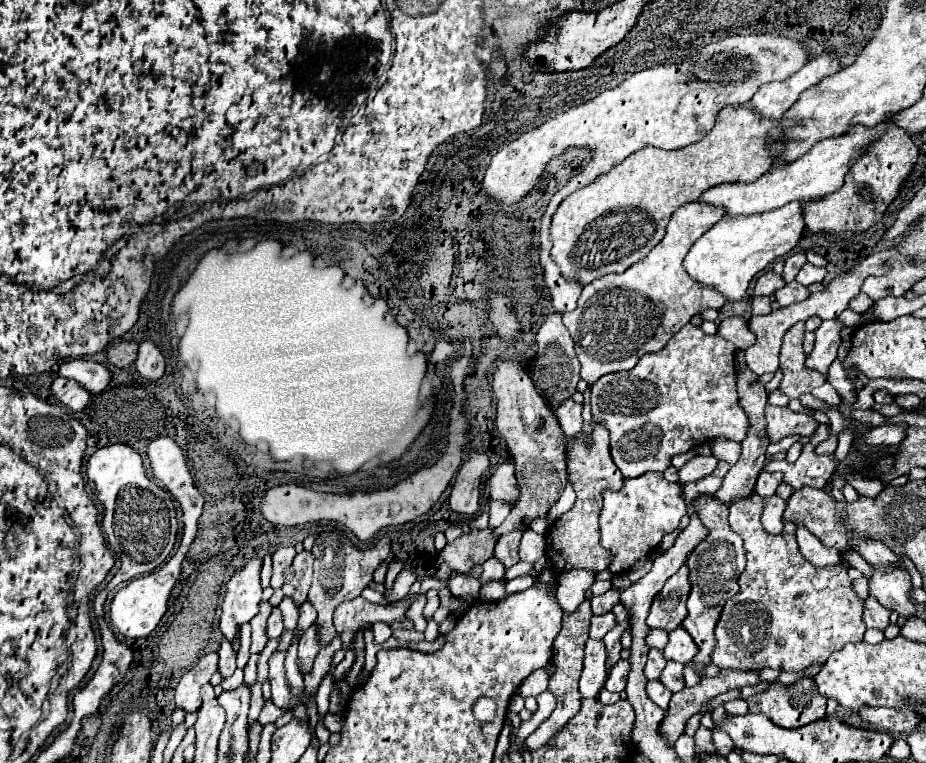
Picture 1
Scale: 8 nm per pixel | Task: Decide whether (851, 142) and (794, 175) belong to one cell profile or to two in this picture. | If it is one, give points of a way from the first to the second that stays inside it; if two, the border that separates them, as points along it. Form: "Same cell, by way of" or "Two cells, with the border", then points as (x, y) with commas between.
Same cell, by way of (825, 166), (799, 177)

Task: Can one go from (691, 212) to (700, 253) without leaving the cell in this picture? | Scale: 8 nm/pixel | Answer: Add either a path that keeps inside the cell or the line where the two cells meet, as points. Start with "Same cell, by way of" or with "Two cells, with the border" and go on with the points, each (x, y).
Two cells, with the border (723, 218), (715, 225), (712, 225), (692, 245), (692, 248), (683, 260), (686, 273), (697, 284), (714, 289), (714, 291)

